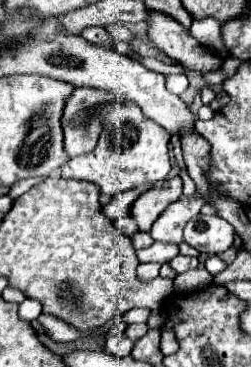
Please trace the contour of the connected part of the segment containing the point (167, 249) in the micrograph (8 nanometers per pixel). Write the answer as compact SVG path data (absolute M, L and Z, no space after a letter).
M155 241L150 247L140 249L140 251L136 253L136 257L138 257L140 263L148 263L148 261L170 263L170 259L172 259L174 255L178 255L178 253L180 253L180 251L178 251L178 245L169 242Z

